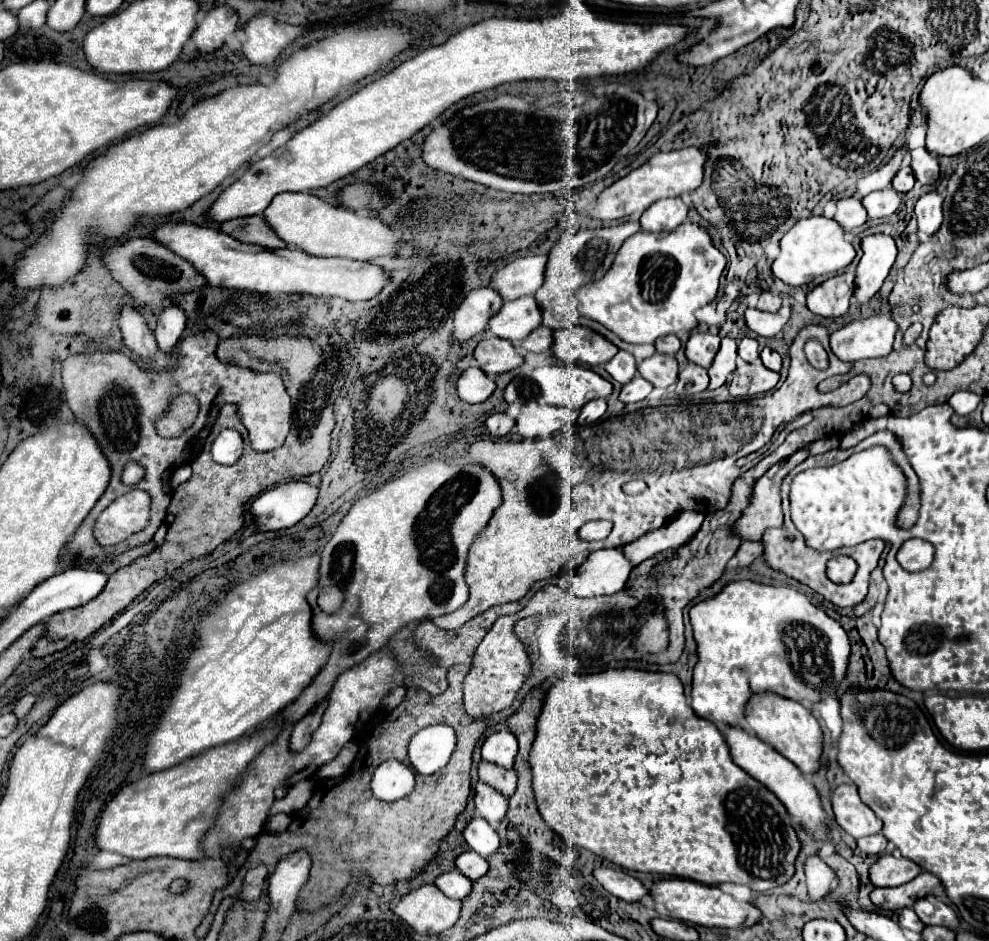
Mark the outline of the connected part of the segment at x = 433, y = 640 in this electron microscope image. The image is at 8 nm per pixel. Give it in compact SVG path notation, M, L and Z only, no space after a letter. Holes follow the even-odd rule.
M520 601L518 603L502 603L502 605L496 605L496 607L490 607L486 613L470 619L468 623L464 623L460 629L454 629L454 631L442 631L432 621L424 621L422 625L418 625L416 631L414 631L414 641L422 649L428 649L438 659L438 665L442 665L442 667L448 669L448 689L442 695L432 697L430 693L426 693L422 689L408 687L408 693L406 693L404 701L394 711L390 711L388 717L378 727L374 727L372 733L360 743L358 757L354 759L350 771L344 777L336 779L336 783L334 783L332 789L330 789L330 779L318 781L318 785L316 785L316 789L314 789L308 805L302 811L298 811L298 813L292 815L292 825L284 833L260 833L256 837L256 847L250 851L250 855L248 855L242 871L248 871L248 869L258 867L258 865L266 865L268 871L272 873L274 867L276 867L276 863L284 855L288 855L288 853L296 851L296 849L306 849L312 855L314 865L312 865L308 883L300 891L298 909L302 909L302 911L316 911L318 907L332 903L342 893L342 889L348 885L348 881L352 877L352 869L368 873L374 879L374 883L380 883L380 885L386 885L386 883L392 883L392 881L398 881L398 879L410 879L412 875L420 873L420 869L436 855L438 841L442 837L446 837L454 829L456 817L466 807L466 801L468 801L468 795L470 795L472 751L474 751L478 739L484 735L484 731L490 725L488 719L472 719L464 711L464 705L462 705L462 681L464 681L464 677L470 671L476 647L480 645L480 641L484 639L484 635L490 631L490 627L494 625L494 621L498 617L502 617L502 615L512 615L512 613L516 613L520 609L522 609ZM440 723L442 725L450 725L456 731L456 737L458 737L456 749L454 749L452 759L448 761L448 765L442 771L434 773L434 775L420 775L420 773L416 773L416 787L404 799L398 799L398 801L392 801L392 803L386 803L386 801L380 801L380 799L372 799L370 781L372 781L372 775L374 775L376 767L382 761L390 759L390 757L394 757L394 759L398 759L402 763L408 763L408 743L410 743L412 735L416 735L424 727L440 725Z

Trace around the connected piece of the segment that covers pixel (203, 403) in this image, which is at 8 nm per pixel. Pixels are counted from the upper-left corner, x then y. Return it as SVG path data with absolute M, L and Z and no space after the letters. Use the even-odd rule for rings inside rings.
M214 331L190 335L182 339L178 347L178 365L164 371L140 369L128 355L112 349L76 353L62 363L66 401L74 411L74 415L98 439L104 455L112 465L110 485L100 497L100 501L94 505L94 509L86 515L82 525L78 527L74 539L70 541L70 551L64 557L62 569L68 567L68 557L72 553L82 555L84 559L112 561L122 551L148 543L154 537L158 527L164 523L166 509L170 505L170 497L172 497L170 475L174 473L174 469L192 463L200 455L204 441L210 435L210 429L216 423L222 405L226 403L240 405L240 417L250 431L252 447L256 451L270 451L284 443L290 431L290 421L288 421L290 397L282 385L282 377L278 373L260 373L260 371L250 371L246 367L226 365L216 357L216 345L218 345L218 335ZM180 393L192 393L200 401L200 413L194 425L186 429L186 433L180 439L162 439L154 429L154 421L166 411L168 403ZM128 461L142 465L146 471L144 479L136 485L124 485L120 481L124 465ZM130 489L144 489L152 497L150 503L152 513L148 525L144 527L144 535L132 535L130 539L118 545L104 547L94 539L92 533L94 521L104 511L104 507L108 507L116 497L128 493Z

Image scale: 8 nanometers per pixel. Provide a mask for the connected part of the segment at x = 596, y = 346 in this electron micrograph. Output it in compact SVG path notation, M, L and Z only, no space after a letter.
M574 325L554 331L552 351L562 361L580 365L602 365L616 355L618 347L612 345L604 335L582 325Z

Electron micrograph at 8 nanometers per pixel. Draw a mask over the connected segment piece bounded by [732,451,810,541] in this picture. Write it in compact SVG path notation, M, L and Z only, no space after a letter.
M796 451L788 459L772 465L752 489L748 507L742 511L740 519L732 525L732 533L742 541L756 541L762 537L764 529L783 526L783 512L780 509L780 483L782 479L802 463L810 453Z

